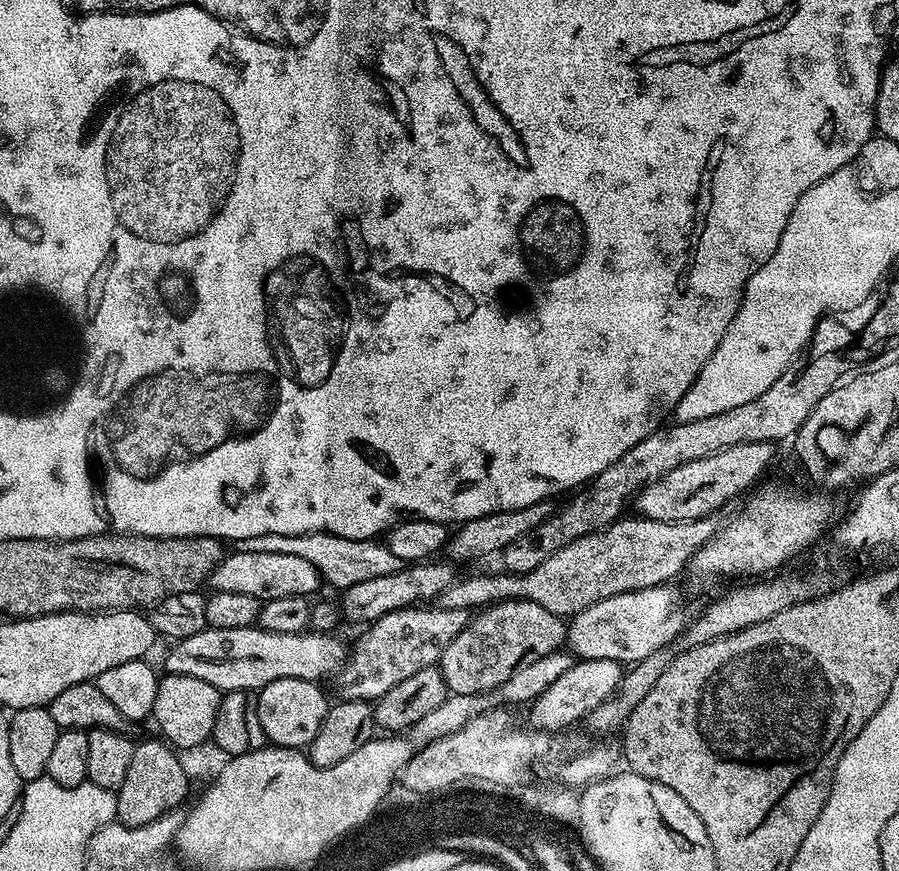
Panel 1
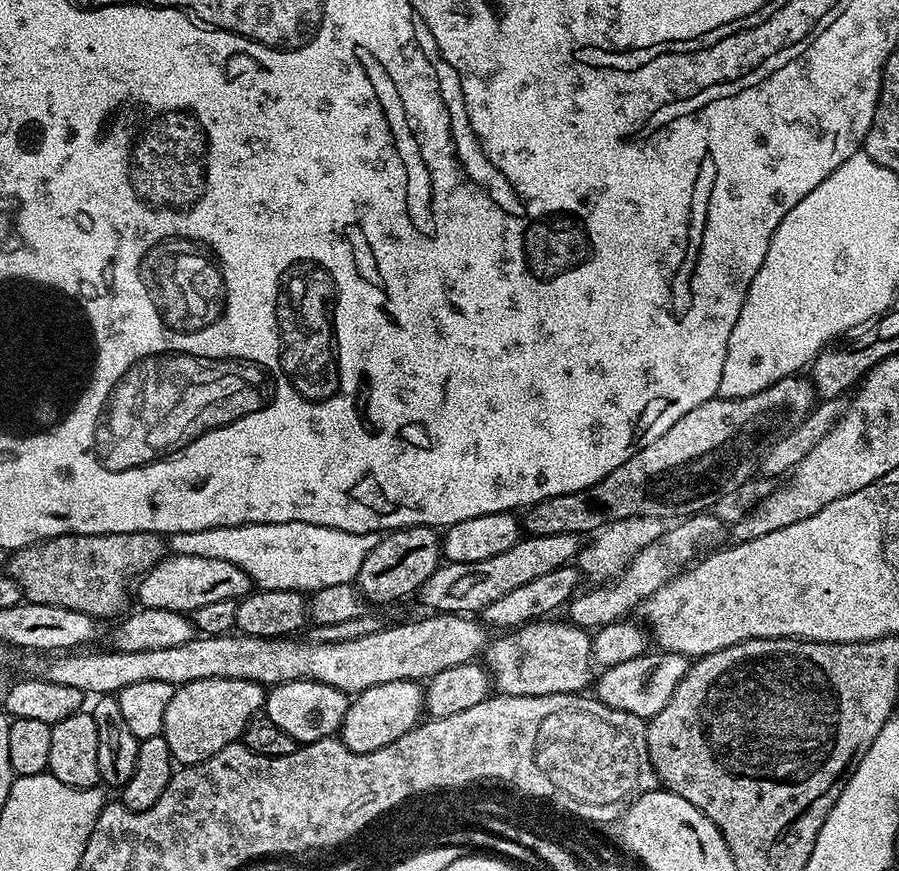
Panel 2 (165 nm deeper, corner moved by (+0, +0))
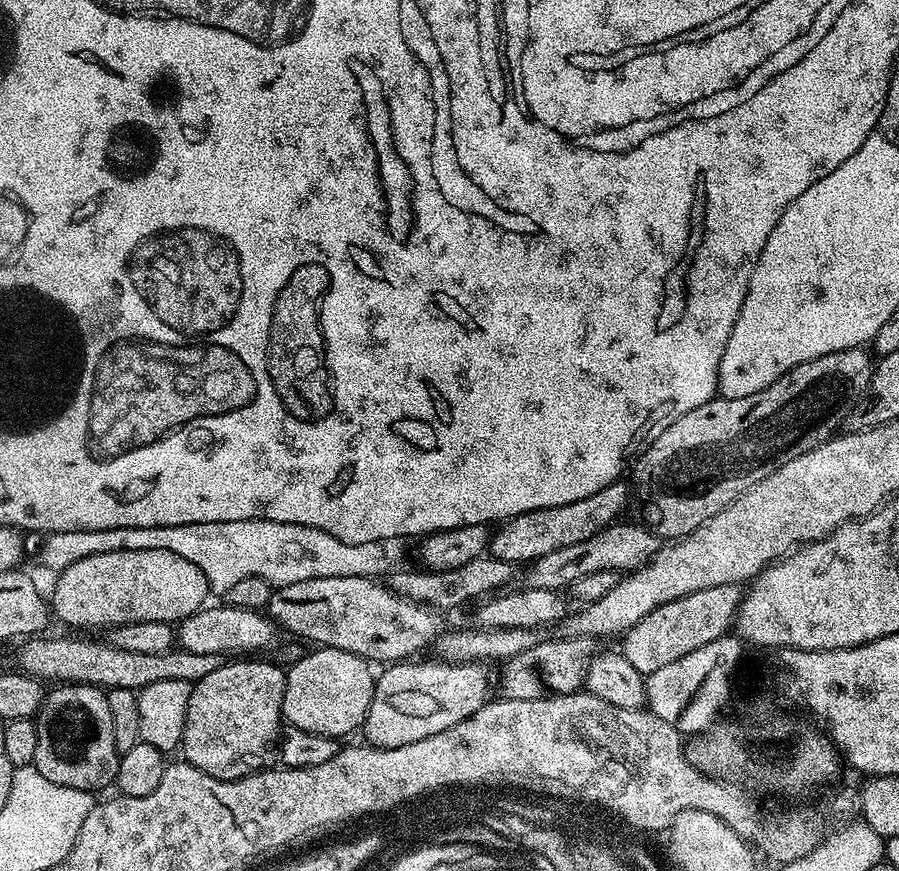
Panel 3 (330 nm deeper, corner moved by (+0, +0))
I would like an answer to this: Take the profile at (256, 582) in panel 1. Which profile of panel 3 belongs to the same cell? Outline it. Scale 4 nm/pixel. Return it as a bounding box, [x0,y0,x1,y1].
[50,550,210,630]

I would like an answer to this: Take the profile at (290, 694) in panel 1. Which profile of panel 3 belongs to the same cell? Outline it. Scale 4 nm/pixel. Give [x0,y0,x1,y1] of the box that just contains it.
[282,647,374,738]

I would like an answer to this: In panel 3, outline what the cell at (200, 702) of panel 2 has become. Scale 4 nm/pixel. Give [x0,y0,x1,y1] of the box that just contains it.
[180,658,285,780]

